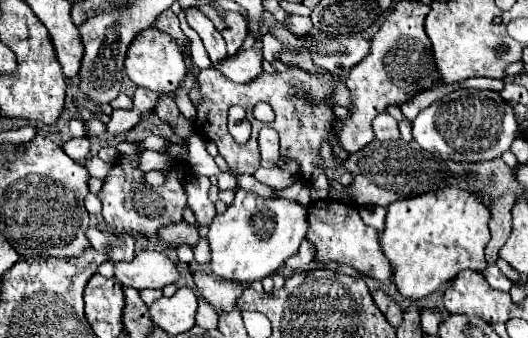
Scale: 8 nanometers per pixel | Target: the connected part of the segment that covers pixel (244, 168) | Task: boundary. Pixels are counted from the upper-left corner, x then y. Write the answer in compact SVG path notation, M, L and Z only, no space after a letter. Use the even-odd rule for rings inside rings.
M290 66L288 72L274 72L274 74L262 74L258 76L256 80L248 82L248 84L234 84L230 80L226 80L226 76L216 70L216 68L208 68L208 70L202 70L198 74L198 82L200 82L200 88L202 88L202 96L204 100L196 106L198 108L198 114L196 114L196 120L194 120L194 126L198 124L200 126L200 132L216 142L218 146L218 152L220 156L228 162L228 166L232 168L232 174L254 174L258 168L260 168L260 152L258 152L258 132L260 128L264 126L270 126L278 132L280 139L280 154L284 154L287 158L296 158L298 160L299 169L298 176L301 180L311 183L314 177L314 166L322 166L326 176L328 178L334 178L338 180L340 184L348 186L352 182L352 174L342 166L342 162L348 158L348 154L344 150L338 148L336 144L336 138L330 138L332 146L334 146L334 156L336 156L336 162L340 164L340 168L336 170L328 170L324 164L322 164L322 156L320 156L320 142L322 138L330 132L330 126L328 126L328 120L334 116L332 110L328 106L308 106L304 102L304 96L314 96L314 98L322 98L326 102L328 100L328 92L332 90L332 78L330 76L314 76L314 74L308 74L308 72L302 72L294 66ZM258 102L266 102L272 106L272 110L276 110L276 120L270 122L270 124L264 124L264 122L258 122L254 120L252 116L252 108L254 104ZM231 106L242 106L246 110L246 116L248 120L252 122L252 136L250 140L240 146L232 140L228 128L226 128L226 118L228 118L228 111Z

